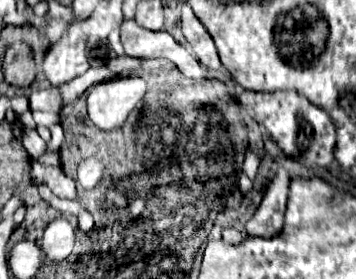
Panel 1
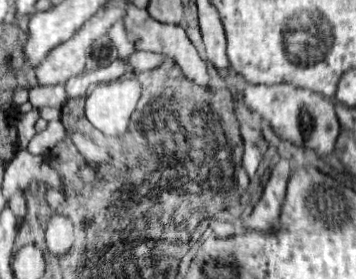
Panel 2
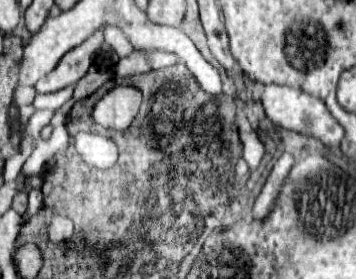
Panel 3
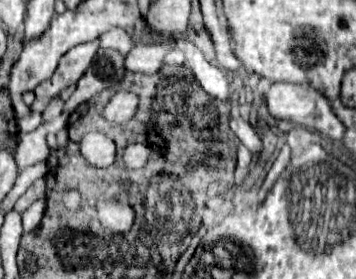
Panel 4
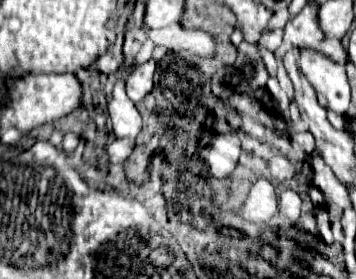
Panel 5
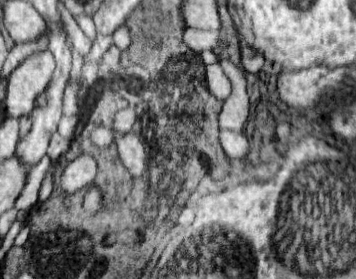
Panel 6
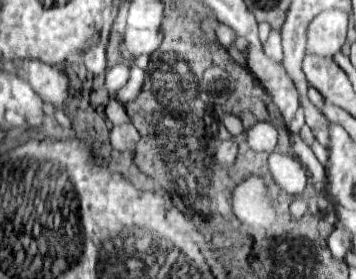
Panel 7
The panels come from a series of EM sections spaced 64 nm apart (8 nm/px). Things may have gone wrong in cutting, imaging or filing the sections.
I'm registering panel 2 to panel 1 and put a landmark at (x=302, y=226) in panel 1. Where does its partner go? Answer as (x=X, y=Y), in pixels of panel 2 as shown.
(x=302, y=224)

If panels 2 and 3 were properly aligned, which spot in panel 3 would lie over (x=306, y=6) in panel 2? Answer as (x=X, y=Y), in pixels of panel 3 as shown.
(x=304, y=10)

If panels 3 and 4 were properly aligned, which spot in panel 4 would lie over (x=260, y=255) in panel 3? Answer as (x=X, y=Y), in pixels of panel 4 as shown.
(x=258, y=257)

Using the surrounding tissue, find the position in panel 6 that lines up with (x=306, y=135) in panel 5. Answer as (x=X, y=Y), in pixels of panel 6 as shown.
(x=55, y=137)

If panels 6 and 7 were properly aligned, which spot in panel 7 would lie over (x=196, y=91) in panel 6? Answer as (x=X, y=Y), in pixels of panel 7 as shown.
(x=158, y=94)

